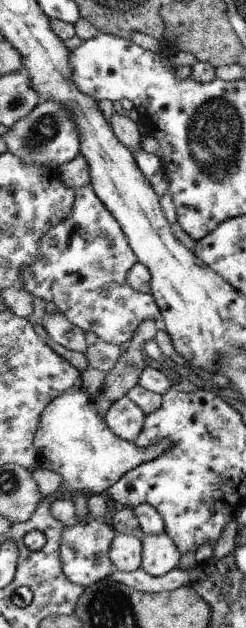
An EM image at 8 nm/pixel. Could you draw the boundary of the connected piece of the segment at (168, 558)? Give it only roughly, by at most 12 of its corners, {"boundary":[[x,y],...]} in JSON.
{"boundary":[[166,533],[144,536],[141,568],[159,577],[179,565]]}

